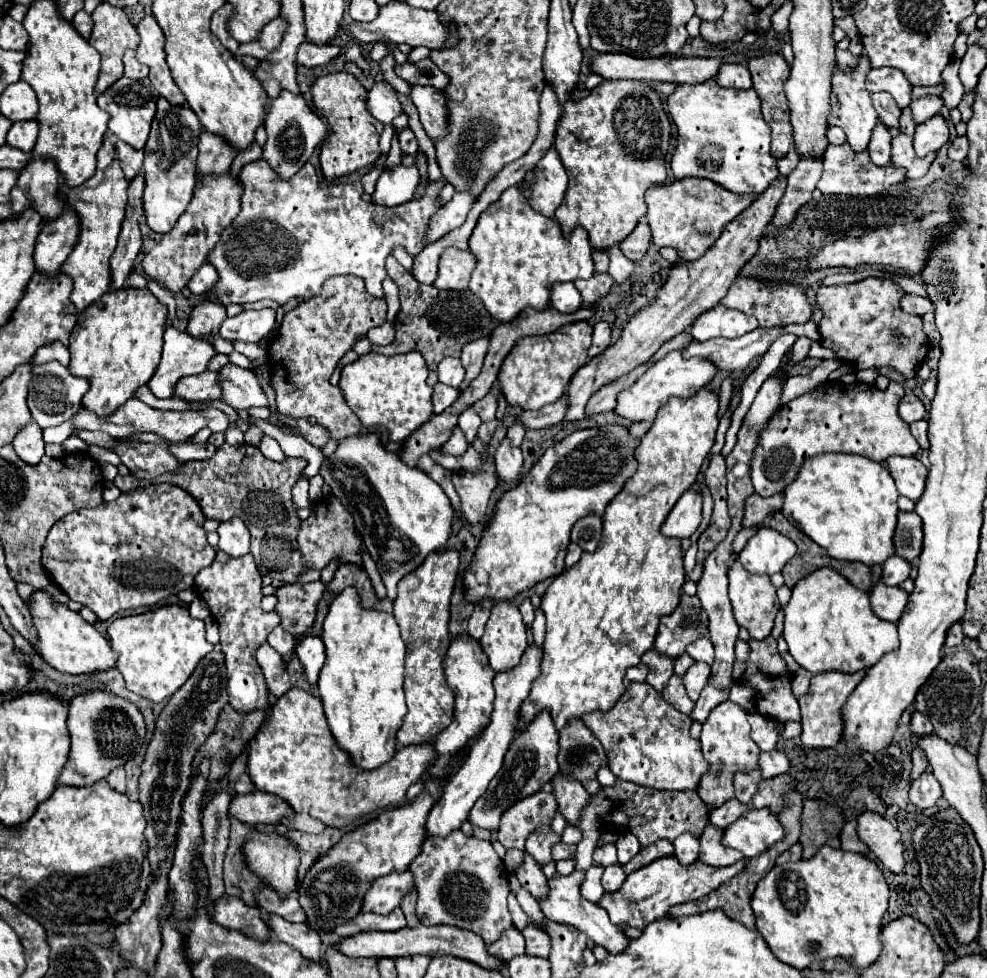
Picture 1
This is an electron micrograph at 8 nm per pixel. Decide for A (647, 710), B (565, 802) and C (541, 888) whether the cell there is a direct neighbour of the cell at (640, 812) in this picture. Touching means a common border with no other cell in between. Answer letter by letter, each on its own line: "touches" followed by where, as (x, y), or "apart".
A: touches (654, 788)
B: touches (584, 810)
C: apart

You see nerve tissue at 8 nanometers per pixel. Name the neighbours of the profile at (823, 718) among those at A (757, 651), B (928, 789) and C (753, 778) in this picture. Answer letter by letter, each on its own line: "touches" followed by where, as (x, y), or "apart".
A: touches (799, 709)
B: apart
C: apart

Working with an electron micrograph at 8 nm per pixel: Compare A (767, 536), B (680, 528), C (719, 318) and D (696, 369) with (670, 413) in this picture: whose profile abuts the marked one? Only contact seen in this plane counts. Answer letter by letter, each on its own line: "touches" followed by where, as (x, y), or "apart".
A: apart
B: touches (666, 518)
C: apart
D: touches (678, 397)

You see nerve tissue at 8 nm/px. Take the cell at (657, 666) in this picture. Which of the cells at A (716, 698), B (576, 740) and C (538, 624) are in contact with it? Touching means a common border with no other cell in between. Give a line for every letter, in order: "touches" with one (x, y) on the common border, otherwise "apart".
A: apart
B: apart
C: apart

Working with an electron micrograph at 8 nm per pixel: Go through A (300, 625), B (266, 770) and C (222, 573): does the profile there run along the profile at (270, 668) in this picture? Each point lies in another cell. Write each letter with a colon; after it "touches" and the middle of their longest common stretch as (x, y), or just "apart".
A: apart
B: touches (282, 694)
C: touches (262, 671)

